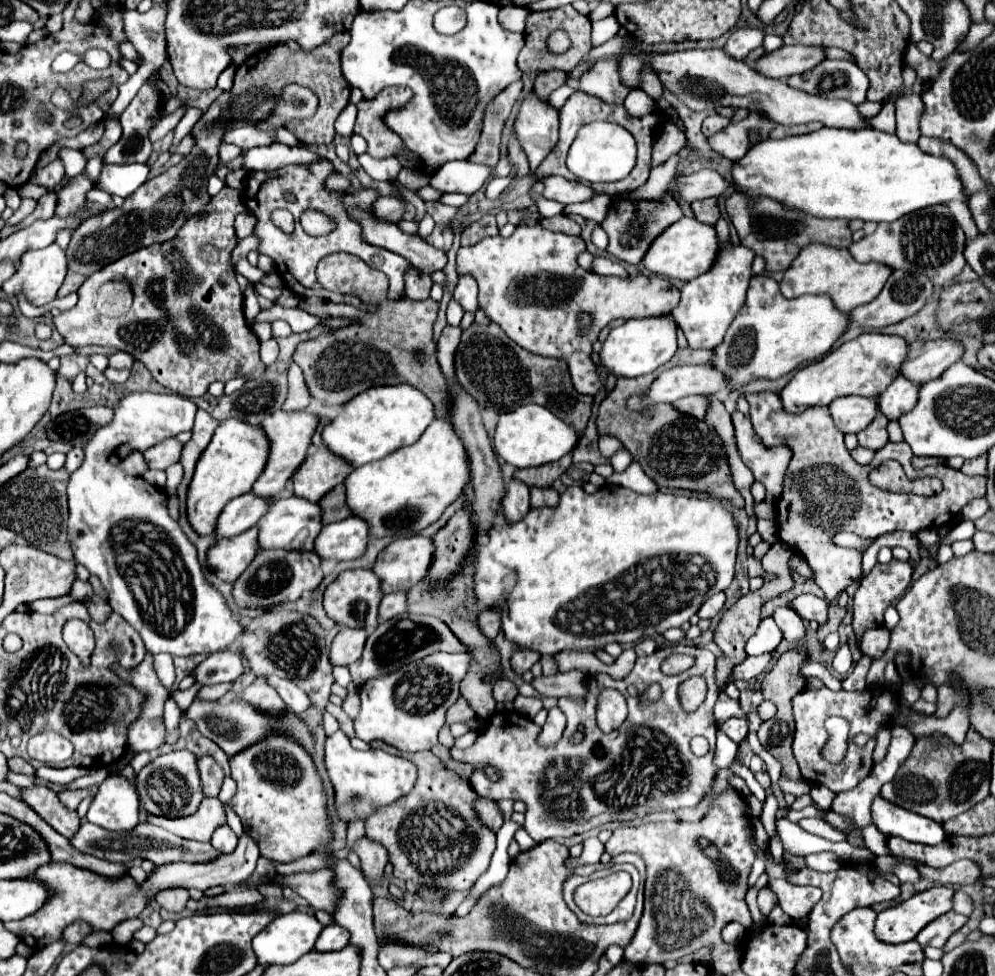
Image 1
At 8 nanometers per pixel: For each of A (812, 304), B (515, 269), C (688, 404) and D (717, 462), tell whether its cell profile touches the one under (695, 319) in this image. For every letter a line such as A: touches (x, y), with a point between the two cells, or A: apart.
A: touches (736, 313)
B: touches (678, 301)
C: apart
D: touches (700, 348)

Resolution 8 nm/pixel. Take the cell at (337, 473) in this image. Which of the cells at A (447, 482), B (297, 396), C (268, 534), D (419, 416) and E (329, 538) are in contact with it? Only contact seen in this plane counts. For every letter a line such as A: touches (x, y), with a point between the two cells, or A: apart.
A: touches (348, 476)
B: apart
C: touches (306, 498)
D: touches (339, 455)
E: apart

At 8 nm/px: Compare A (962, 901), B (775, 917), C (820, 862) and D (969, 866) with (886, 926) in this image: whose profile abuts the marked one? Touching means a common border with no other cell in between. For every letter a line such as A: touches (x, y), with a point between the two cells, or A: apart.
A: touches (953, 898)
B: apart
C: apart
D: touches (947, 885)

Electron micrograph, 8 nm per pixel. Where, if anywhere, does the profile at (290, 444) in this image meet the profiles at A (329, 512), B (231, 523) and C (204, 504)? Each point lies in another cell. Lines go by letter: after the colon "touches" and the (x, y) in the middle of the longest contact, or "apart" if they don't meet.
A: apart
B: touches (261, 495)
C: touches (269, 454)

